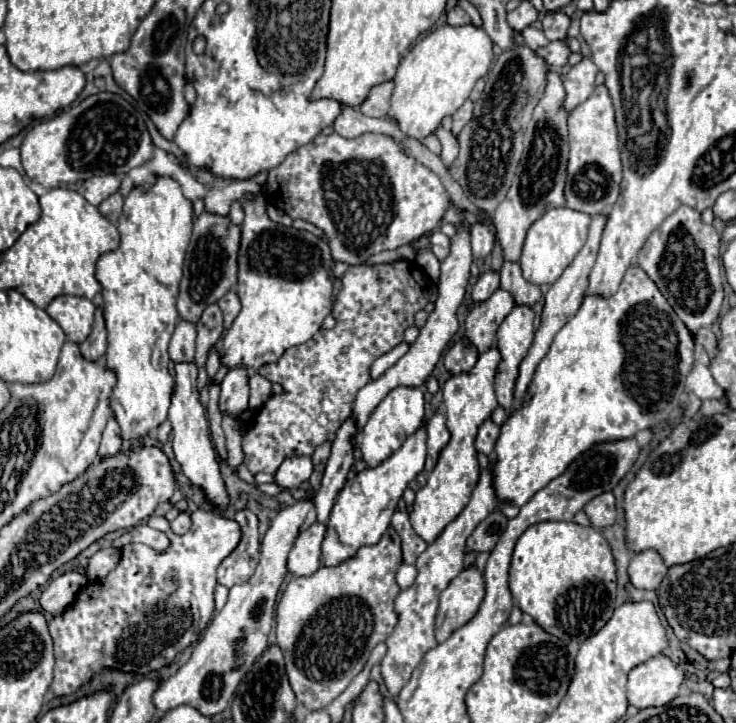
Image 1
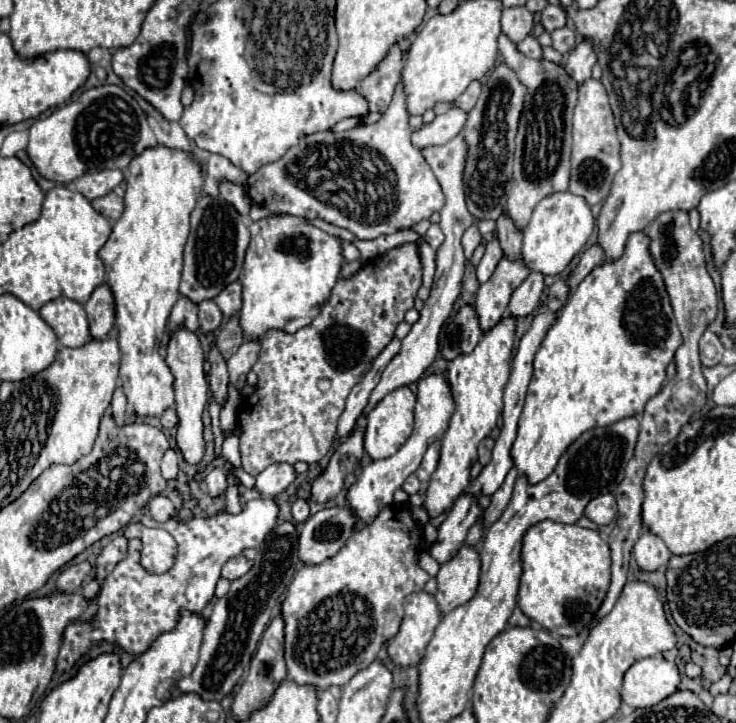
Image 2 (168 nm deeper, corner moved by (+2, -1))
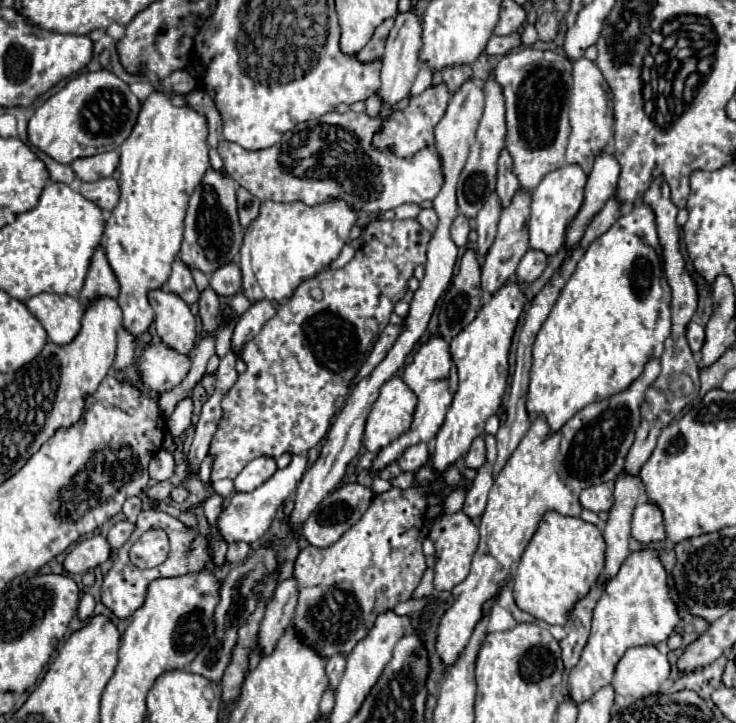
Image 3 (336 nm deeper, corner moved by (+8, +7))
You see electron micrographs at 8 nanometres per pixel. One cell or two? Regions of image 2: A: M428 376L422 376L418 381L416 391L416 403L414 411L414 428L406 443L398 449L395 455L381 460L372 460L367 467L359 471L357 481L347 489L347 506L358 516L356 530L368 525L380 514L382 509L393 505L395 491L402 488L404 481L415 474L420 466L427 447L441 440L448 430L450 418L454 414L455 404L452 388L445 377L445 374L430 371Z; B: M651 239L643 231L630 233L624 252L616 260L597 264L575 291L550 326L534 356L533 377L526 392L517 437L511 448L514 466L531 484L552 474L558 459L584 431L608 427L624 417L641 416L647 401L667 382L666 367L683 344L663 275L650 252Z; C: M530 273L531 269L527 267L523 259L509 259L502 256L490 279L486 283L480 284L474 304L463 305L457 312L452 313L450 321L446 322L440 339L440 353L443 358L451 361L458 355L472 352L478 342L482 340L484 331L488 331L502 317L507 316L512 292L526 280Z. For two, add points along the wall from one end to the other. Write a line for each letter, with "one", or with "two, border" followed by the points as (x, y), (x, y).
A: one
B: one
C: two, border (473, 304), (479, 325), (484, 330)

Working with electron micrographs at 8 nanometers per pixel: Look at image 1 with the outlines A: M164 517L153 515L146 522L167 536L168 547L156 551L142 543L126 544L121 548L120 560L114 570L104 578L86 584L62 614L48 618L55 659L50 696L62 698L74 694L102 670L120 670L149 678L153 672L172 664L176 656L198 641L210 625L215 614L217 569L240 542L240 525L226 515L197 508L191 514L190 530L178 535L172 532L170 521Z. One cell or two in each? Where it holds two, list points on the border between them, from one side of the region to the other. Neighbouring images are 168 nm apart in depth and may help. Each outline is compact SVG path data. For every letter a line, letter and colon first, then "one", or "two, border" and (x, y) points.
A: one

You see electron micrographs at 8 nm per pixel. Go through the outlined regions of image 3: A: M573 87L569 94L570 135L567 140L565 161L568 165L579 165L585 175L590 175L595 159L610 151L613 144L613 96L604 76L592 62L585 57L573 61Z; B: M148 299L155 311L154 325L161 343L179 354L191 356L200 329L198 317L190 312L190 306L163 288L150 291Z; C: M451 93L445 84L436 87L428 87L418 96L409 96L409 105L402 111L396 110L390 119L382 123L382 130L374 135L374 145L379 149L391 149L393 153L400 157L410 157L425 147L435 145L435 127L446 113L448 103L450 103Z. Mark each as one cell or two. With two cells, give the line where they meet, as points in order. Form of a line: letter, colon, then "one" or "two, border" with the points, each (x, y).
A: one
B: one
C: one

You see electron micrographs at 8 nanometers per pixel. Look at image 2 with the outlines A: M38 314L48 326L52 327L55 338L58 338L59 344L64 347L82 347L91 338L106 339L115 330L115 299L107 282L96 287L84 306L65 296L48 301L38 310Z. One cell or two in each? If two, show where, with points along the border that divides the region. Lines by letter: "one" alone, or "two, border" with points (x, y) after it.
A: two, border (84, 306), (83, 309), (86, 314), (91, 337)

